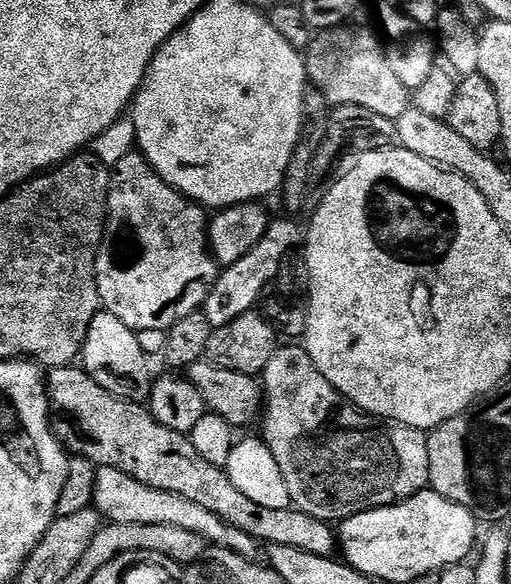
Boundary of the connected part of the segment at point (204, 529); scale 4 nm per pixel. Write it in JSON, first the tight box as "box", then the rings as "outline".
{"box":[92,467,259,557],"outline":[[[98,467],[95,470],[92,507],[111,523],[172,525],[196,533],[201,539],[205,539],[207,544],[227,547],[247,557],[257,556],[259,544],[252,537],[248,537],[248,533],[228,525],[223,519],[216,517],[216,513],[208,513],[208,509],[196,505],[196,501],[188,501],[188,497],[180,497],[180,493],[168,493],[164,489],[152,489],[148,485],[140,485],[136,477],[120,473],[120,469]]]}

